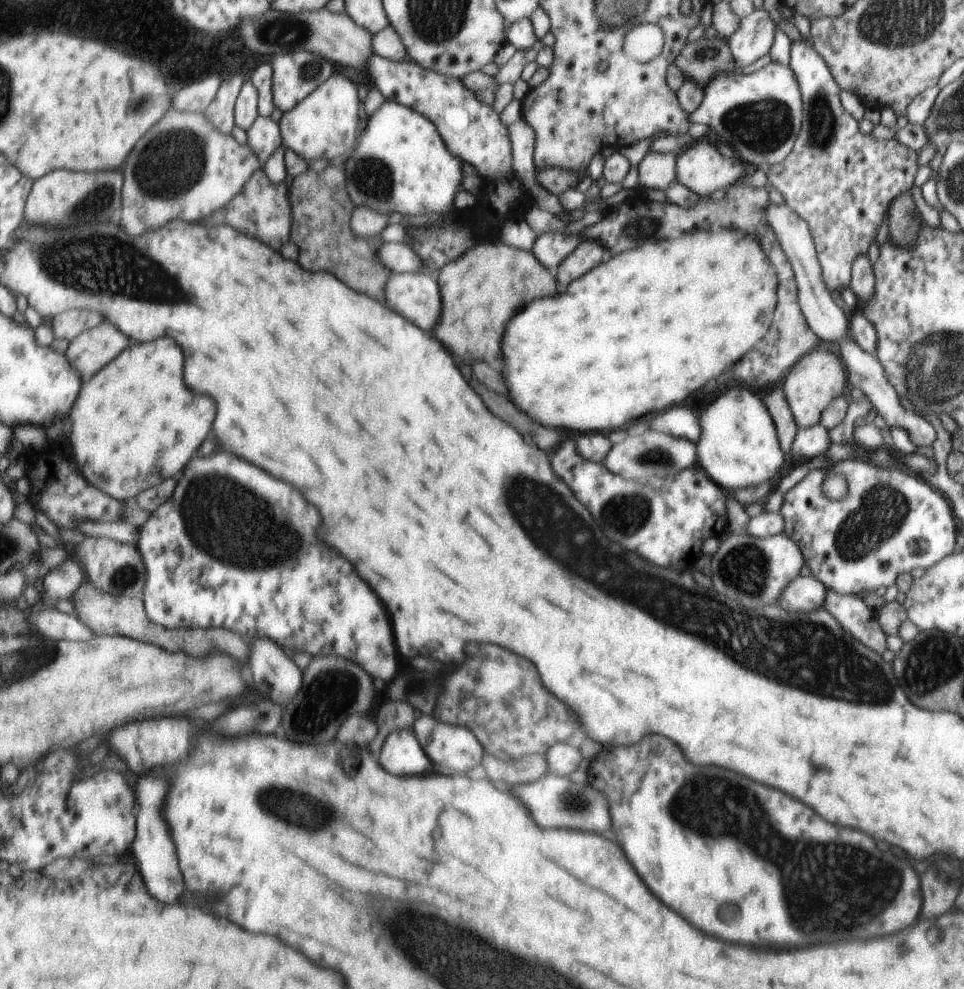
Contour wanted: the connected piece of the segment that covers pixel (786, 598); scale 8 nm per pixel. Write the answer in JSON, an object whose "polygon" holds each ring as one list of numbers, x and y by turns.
{"polygon":[[814,576,798,577,785,588,782,600,778,600,778,606,786,608,788,612,811,611,816,607,823,607,825,594,826,588]]}

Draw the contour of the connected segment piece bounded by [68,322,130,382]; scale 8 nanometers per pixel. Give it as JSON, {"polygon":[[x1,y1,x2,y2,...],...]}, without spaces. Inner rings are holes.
{"polygon":[[106,322,81,334,71,342,68,356,74,362,78,356,78,368,90,382,98,370,102,371,130,346,130,336,126,336,118,326]]}

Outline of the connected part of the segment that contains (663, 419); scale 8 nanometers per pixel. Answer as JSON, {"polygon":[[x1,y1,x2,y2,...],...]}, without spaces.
{"polygon":[[684,406,660,412,656,420,649,420,649,422,652,431,681,437,692,441,694,445,700,441,701,427,698,416,694,416,694,412,690,412]]}

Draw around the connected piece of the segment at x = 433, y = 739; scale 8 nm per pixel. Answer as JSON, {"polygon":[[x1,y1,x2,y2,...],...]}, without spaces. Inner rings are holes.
{"polygon":[[419,714,412,731,417,733,418,741,424,746,426,754,428,754,430,761,433,762,434,768,438,768,440,774,462,774,462,772,468,772,474,766,478,766,482,756,486,754,474,734,462,724,452,726,452,724,439,722,433,715]]}

